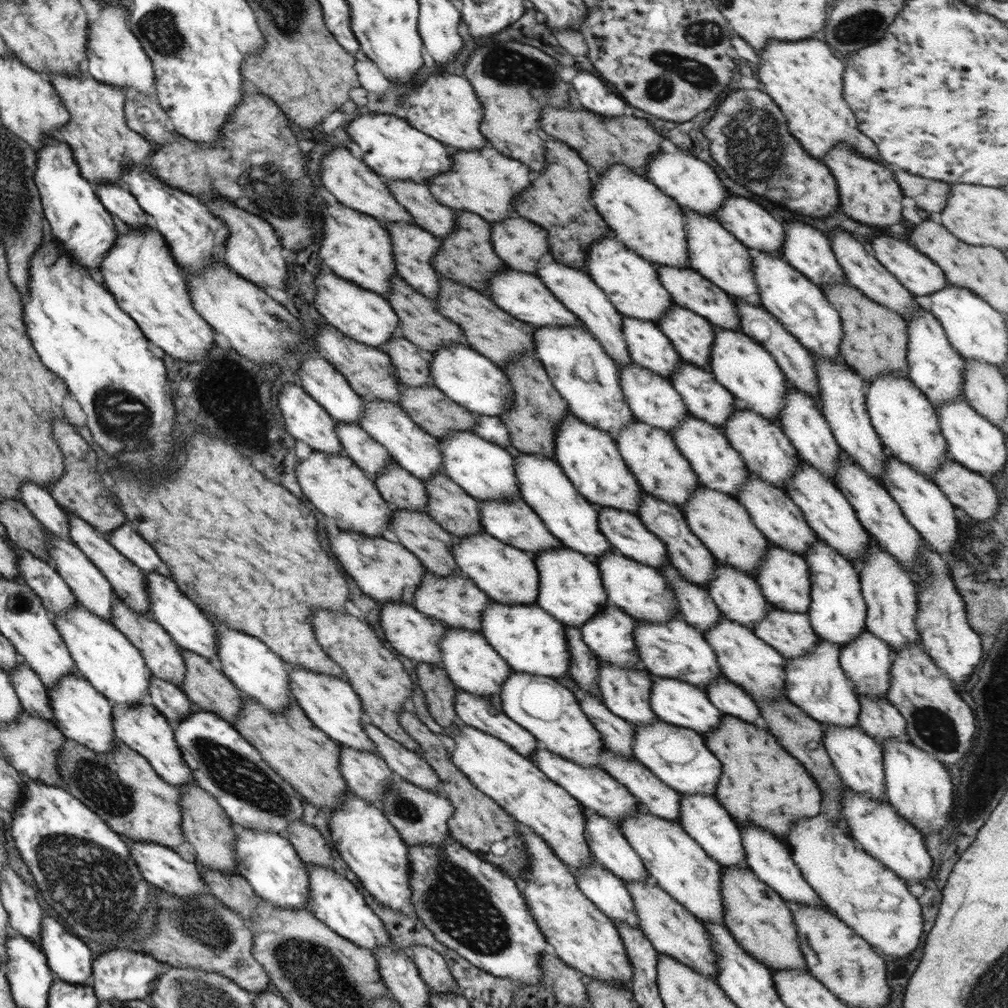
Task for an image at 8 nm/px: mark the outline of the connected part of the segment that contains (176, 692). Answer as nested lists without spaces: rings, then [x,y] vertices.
[[[152,676],[147,703],[158,708],[172,724],[181,721],[196,705],[175,684]]]

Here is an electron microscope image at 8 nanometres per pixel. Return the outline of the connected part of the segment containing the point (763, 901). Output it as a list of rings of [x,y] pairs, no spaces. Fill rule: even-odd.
[[[723,868],[720,881],[725,925],[740,946],[773,972],[807,970],[788,903],[748,868]]]

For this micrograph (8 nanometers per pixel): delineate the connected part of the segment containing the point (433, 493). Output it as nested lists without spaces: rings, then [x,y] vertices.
[[[434,473],[424,482],[428,493],[427,514],[454,537],[484,531],[479,501],[469,496],[448,476]]]

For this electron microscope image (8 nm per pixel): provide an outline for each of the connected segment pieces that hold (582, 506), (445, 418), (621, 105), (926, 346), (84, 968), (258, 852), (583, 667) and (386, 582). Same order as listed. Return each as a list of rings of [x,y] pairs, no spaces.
[[[520,453],[515,457],[515,473],[522,500],[534,509],[546,528],[564,547],[581,552],[592,560],[615,550],[600,532],[596,507],[578,494],[576,486],[570,482],[555,459]]]
[[[400,386],[399,404],[424,431],[440,440],[450,431],[472,431],[476,416],[434,386]]]
[[[577,71],[577,75],[570,82],[578,92],[581,106],[594,111],[603,117],[617,117],[627,114],[630,110],[627,102],[614,92],[608,90],[606,83],[595,73]]]
[[[918,303],[913,304],[913,311],[907,320],[908,344],[907,362],[909,373],[907,378],[938,408],[948,399],[964,398],[965,360],[949,343],[941,322],[926,311]]]
[[[50,916],[42,917],[40,936],[41,951],[46,955],[50,971],[56,978],[72,984],[92,984],[92,952],[80,936],[68,933],[63,923]]]
[[[238,823],[231,824],[236,833],[236,857],[238,857],[238,873],[248,881],[254,893],[272,906],[288,910],[307,910],[310,898],[307,865],[300,859],[290,840],[280,834],[246,830]]]
[[[565,626],[565,632],[567,645],[571,652],[568,676],[574,679],[581,689],[601,698],[601,692],[597,685],[600,660],[588,648],[578,628]]]
[[[340,532],[328,536],[332,554],[338,558],[342,568],[356,580],[358,588],[379,603],[403,602],[413,604],[416,589],[420,586],[426,568],[420,560],[400,543],[394,543],[384,537],[369,537],[358,532]]]

